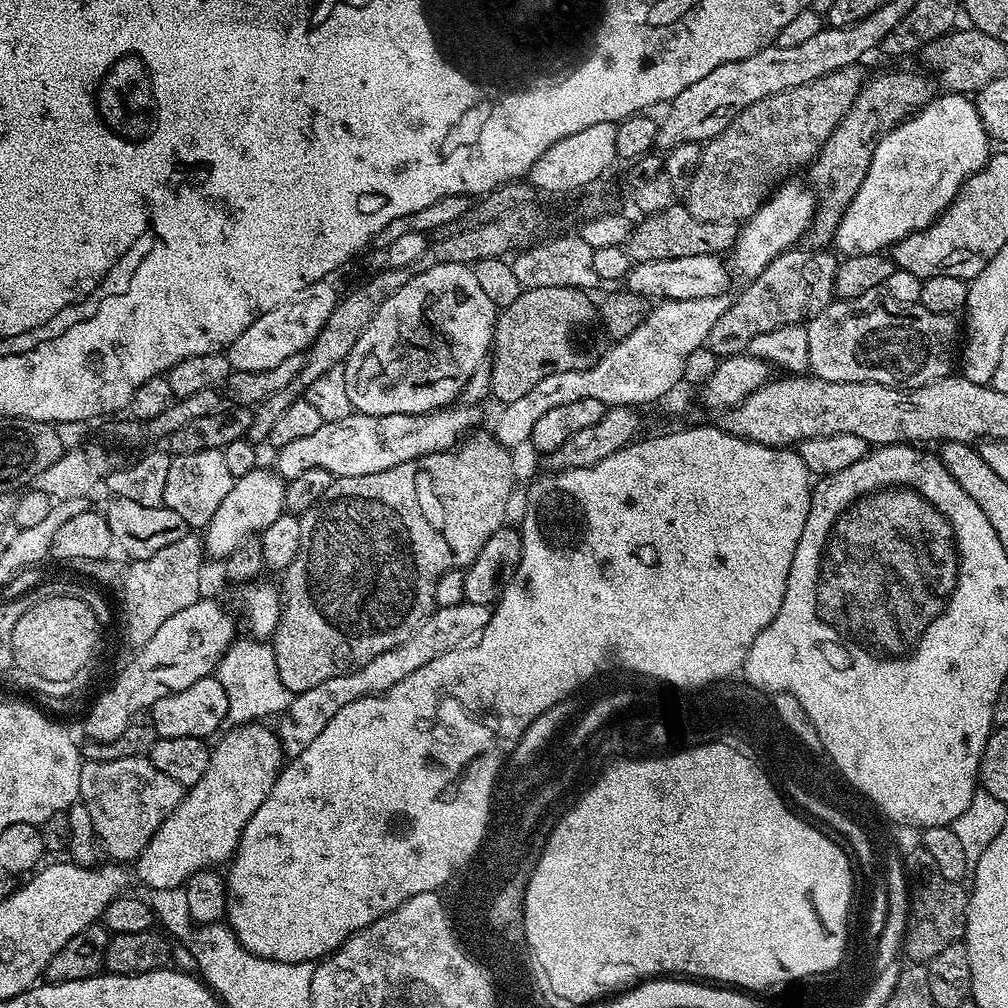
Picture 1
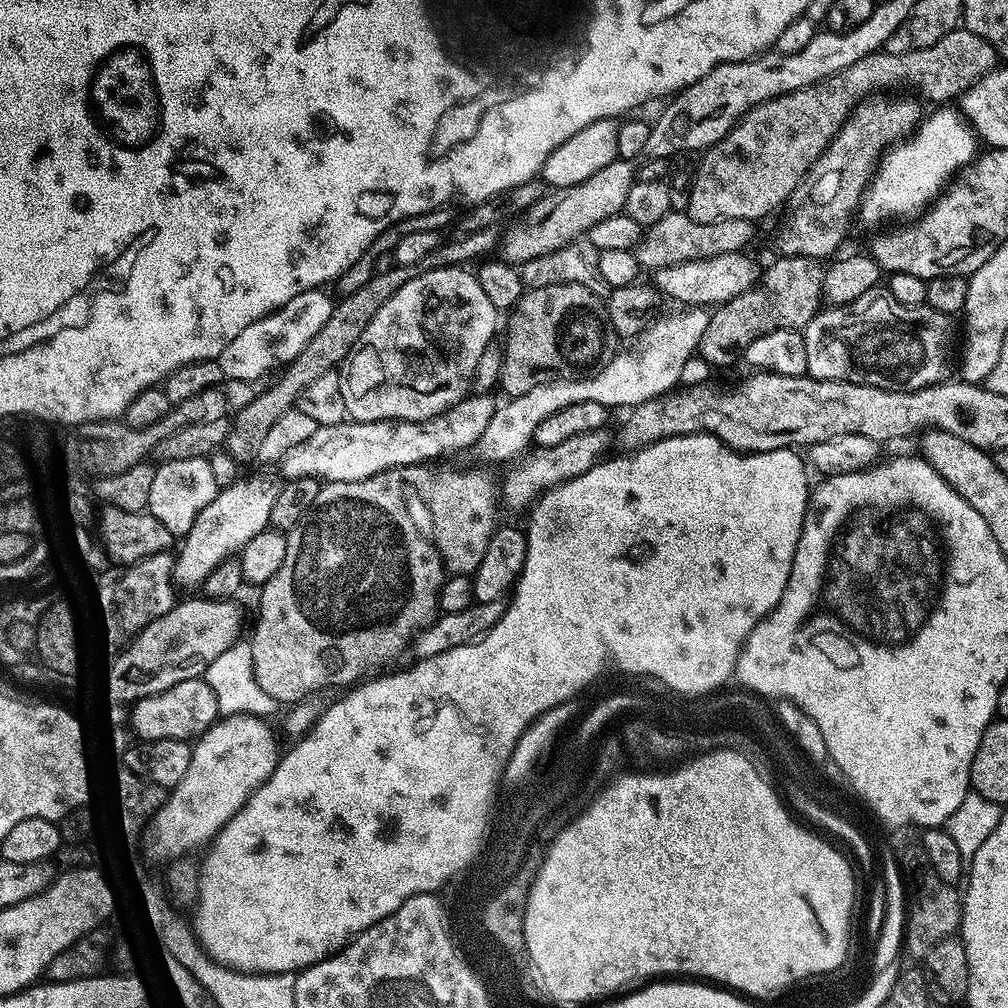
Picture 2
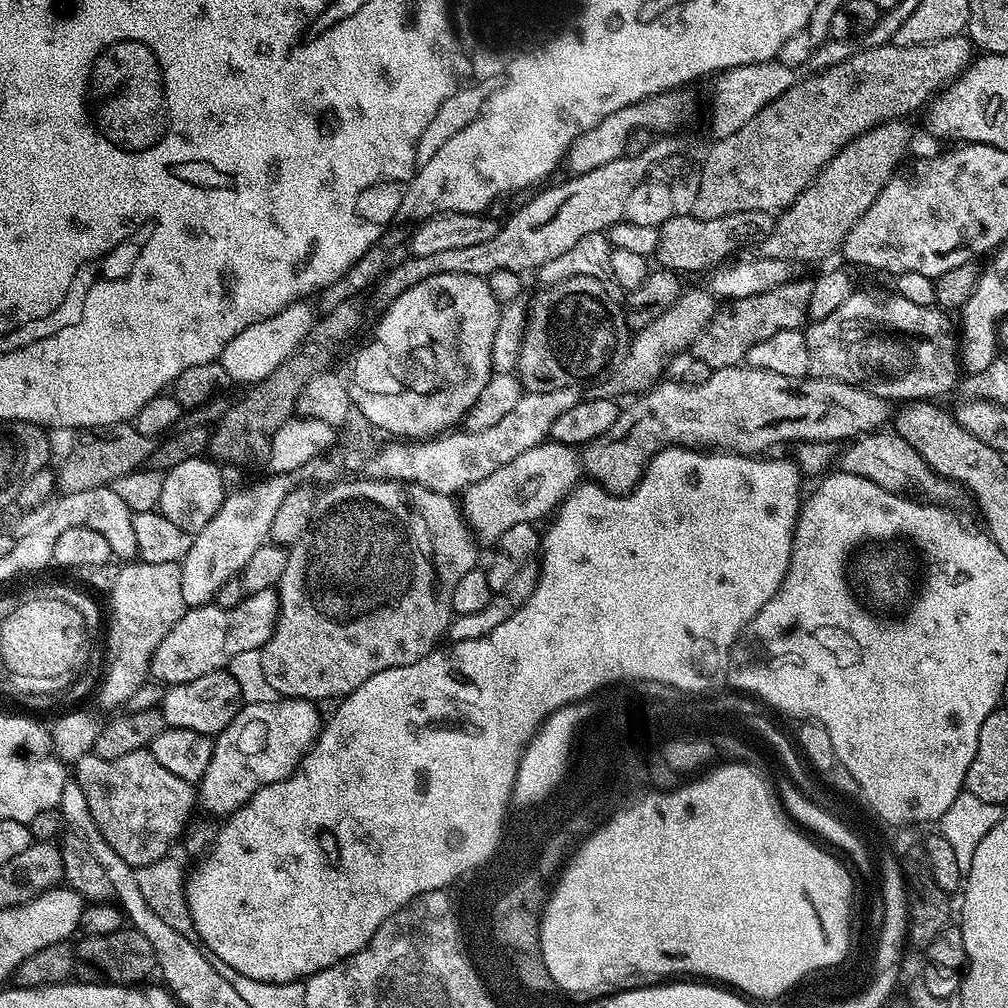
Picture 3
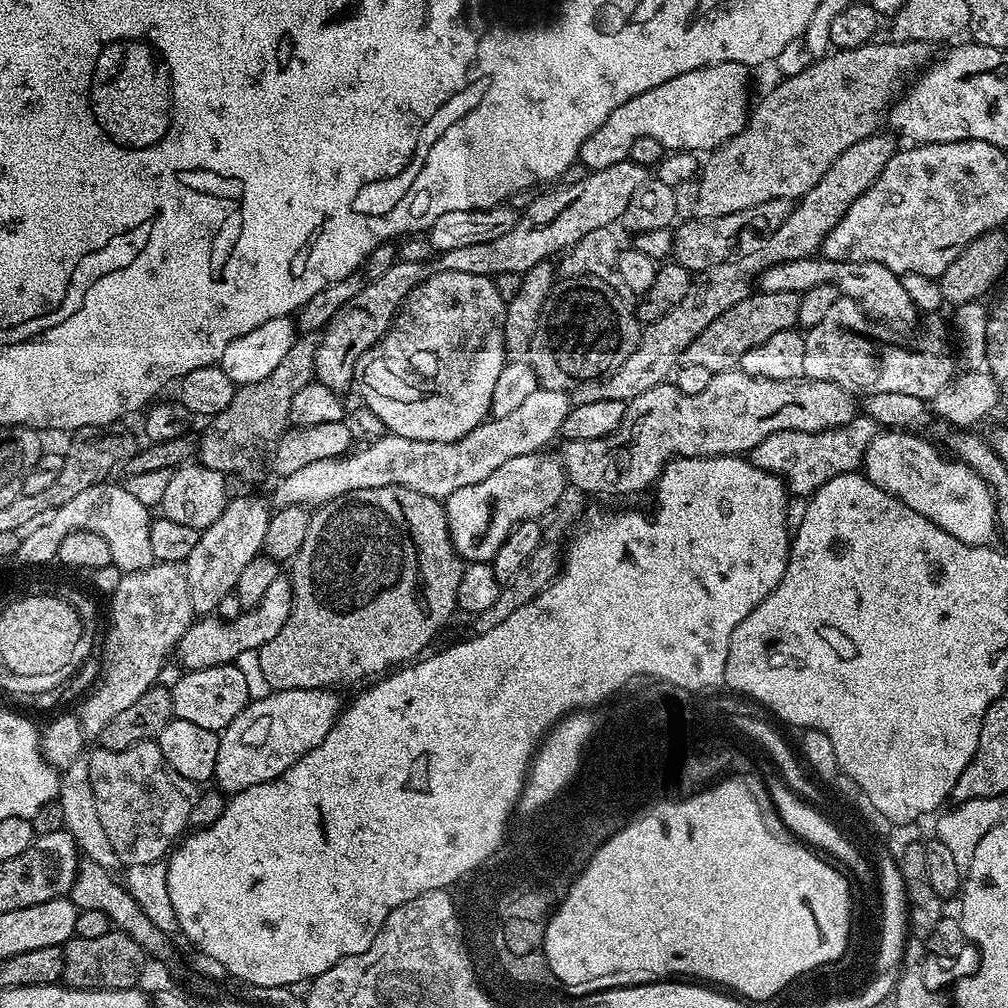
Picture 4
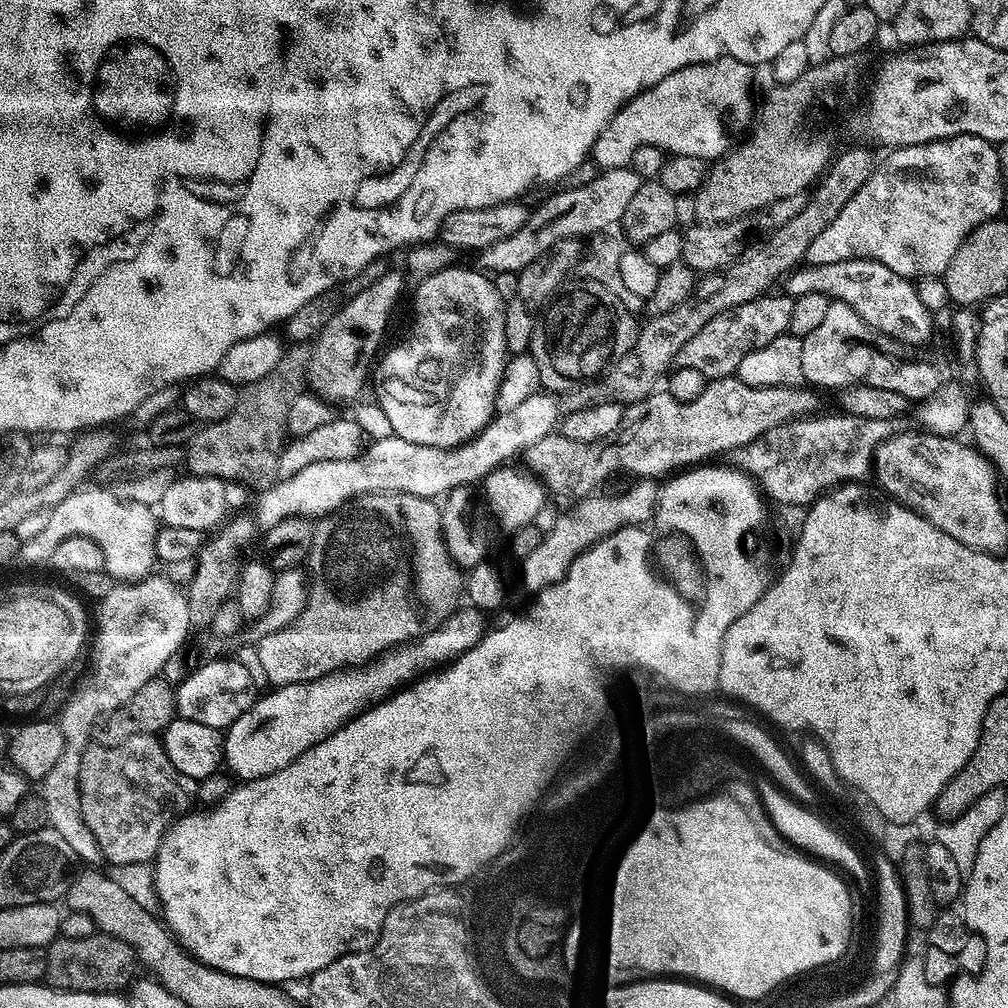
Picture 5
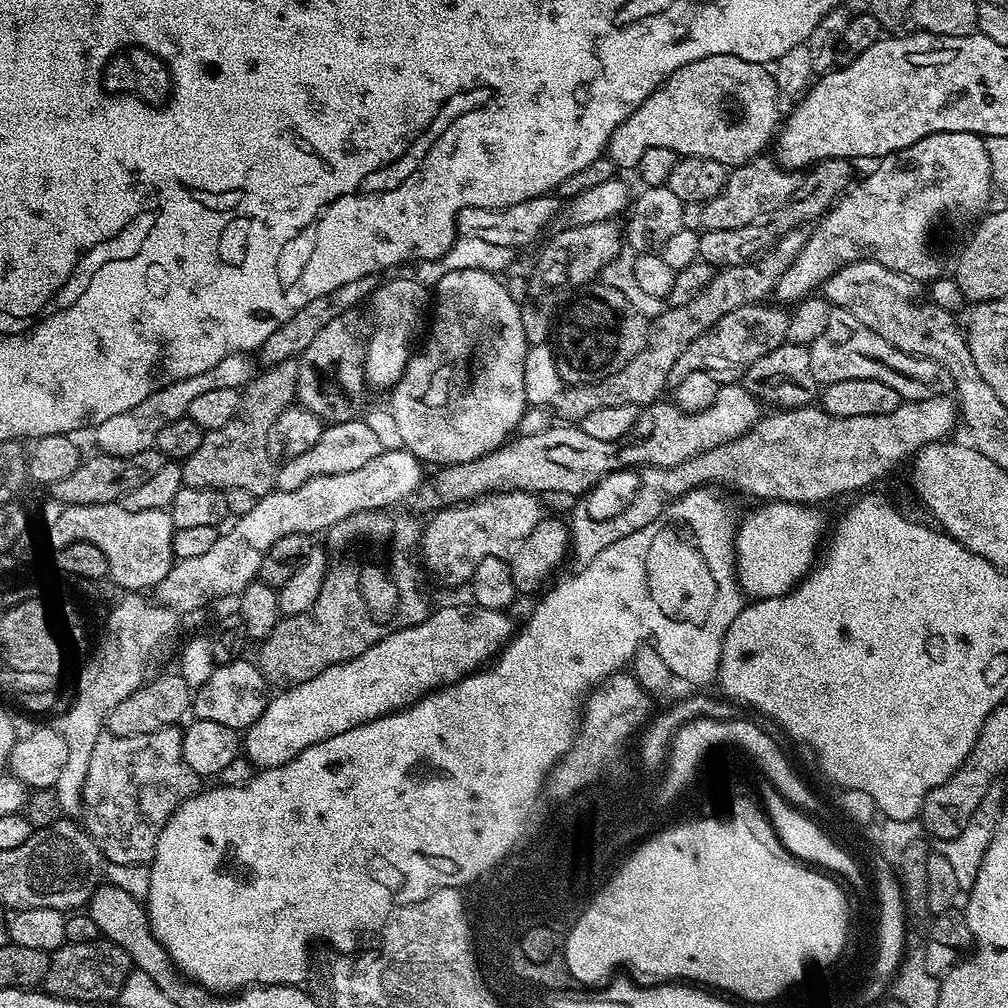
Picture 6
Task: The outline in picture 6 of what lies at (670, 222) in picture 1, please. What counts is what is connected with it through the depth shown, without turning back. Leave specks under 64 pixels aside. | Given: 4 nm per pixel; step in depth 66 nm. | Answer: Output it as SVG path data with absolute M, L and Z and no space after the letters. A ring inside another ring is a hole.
M820 160L803 173L794 194L790 194L786 203L778 210L774 210L771 216L766 216L754 224L738 226L738 230L701 231L699 259L720 268L733 268L748 264L752 260L759 260L787 232L811 225L827 213L853 183L850 165L848 160Z

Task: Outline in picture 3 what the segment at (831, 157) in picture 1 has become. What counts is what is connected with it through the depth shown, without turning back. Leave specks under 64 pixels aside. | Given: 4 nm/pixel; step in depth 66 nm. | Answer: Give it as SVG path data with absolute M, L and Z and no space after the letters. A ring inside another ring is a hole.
M904 118L888 120L866 130L861 136L856 136L845 148L838 150L838 154L834 154L834 158L830 158L830 162L813 178L811 184L802 190L802 194L798 194L796 201L776 216L776 229L759 244L759 251L770 258L791 260L801 265L808 264L811 260L824 260L835 248L837 251L843 245L846 234L850 234L850 230L858 222L858 218L862 218L874 198L878 198L888 179L897 175L899 168L896 167L912 144L912 128L908 123Z

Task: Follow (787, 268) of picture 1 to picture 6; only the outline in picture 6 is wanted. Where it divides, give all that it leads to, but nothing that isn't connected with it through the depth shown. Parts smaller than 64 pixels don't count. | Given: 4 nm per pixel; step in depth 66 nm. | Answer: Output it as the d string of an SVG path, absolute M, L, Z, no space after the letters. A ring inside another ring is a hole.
M776 302L738 306L738 310L722 314L722 318L718 318L710 330L698 334L698 338L694 338L694 342L690 342L690 346L678 354L678 362L674 362L674 370L670 370L668 375L669 385L680 384L686 374L695 372L710 374L721 386L743 381L744 371L754 366L762 354L786 343L789 315L789 309Z

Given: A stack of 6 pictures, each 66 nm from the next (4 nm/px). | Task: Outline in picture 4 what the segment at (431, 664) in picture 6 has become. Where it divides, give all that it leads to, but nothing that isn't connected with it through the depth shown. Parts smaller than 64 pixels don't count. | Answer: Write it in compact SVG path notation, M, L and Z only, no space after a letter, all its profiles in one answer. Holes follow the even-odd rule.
M291 688L272 690L261 700L253 699L219 733L218 762L215 783L225 793L245 792L250 786L270 782L278 778L298 758L302 758L314 746L330 734L342 711L339 691L332 688Z

